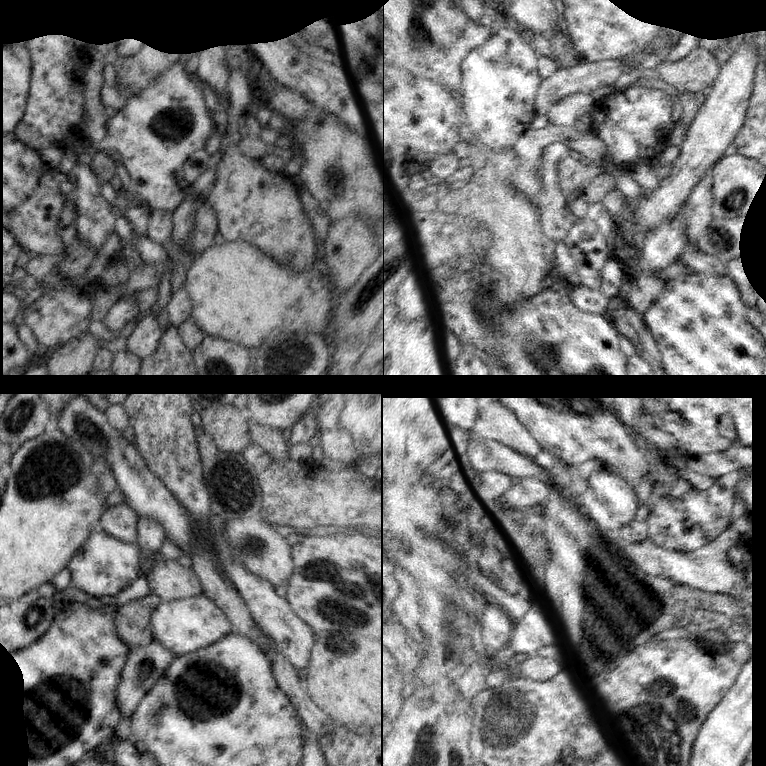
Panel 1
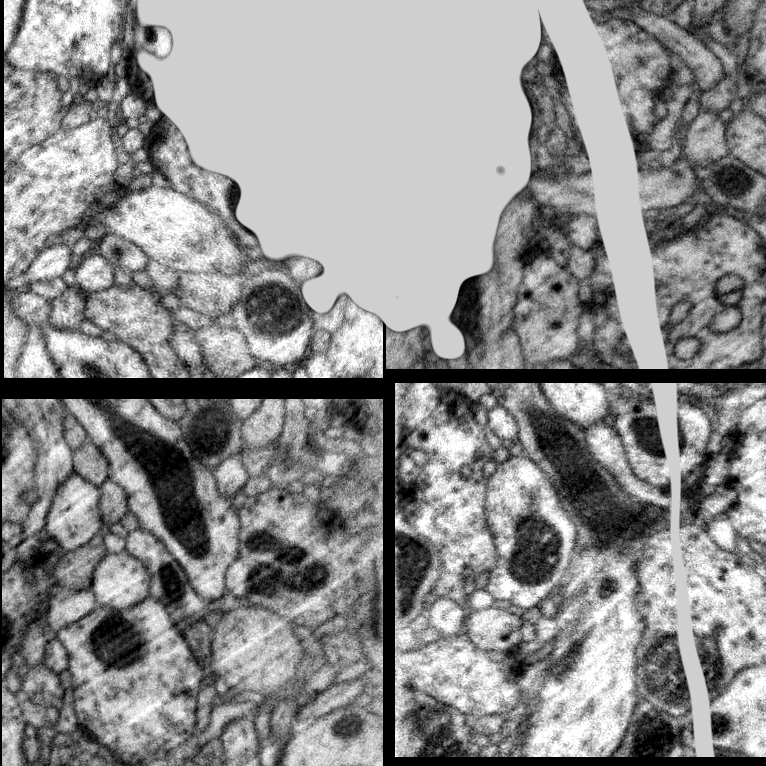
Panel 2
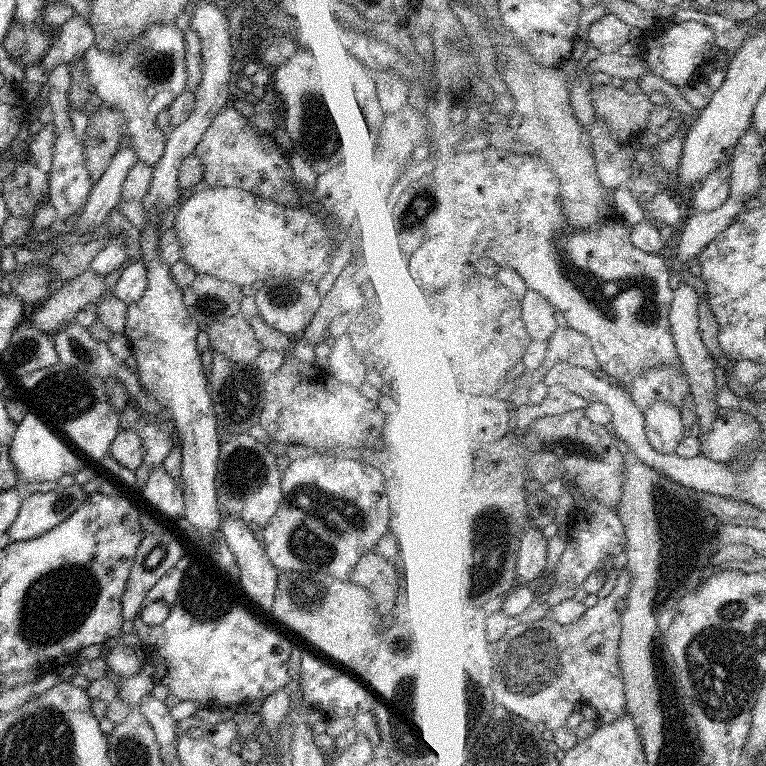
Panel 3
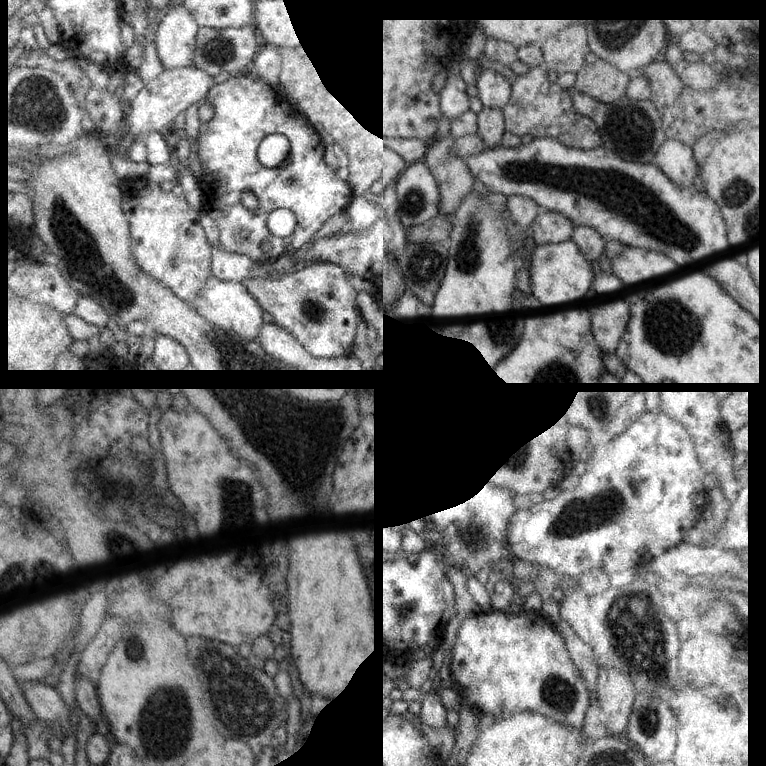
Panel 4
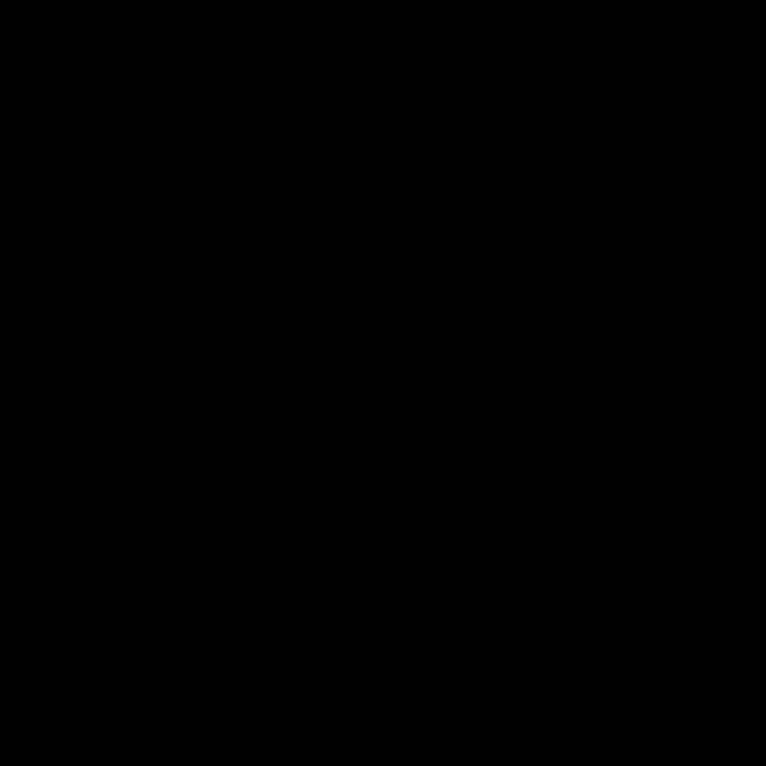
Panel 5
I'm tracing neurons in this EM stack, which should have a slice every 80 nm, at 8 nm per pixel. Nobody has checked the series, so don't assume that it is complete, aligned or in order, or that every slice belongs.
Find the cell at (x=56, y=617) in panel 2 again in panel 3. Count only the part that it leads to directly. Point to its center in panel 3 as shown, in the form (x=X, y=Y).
(x=155, y=554)

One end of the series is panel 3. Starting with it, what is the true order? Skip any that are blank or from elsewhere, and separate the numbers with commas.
3, 1, 4, 2

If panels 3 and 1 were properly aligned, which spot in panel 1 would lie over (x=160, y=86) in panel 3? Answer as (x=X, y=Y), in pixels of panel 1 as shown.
(x=178, y=142)

